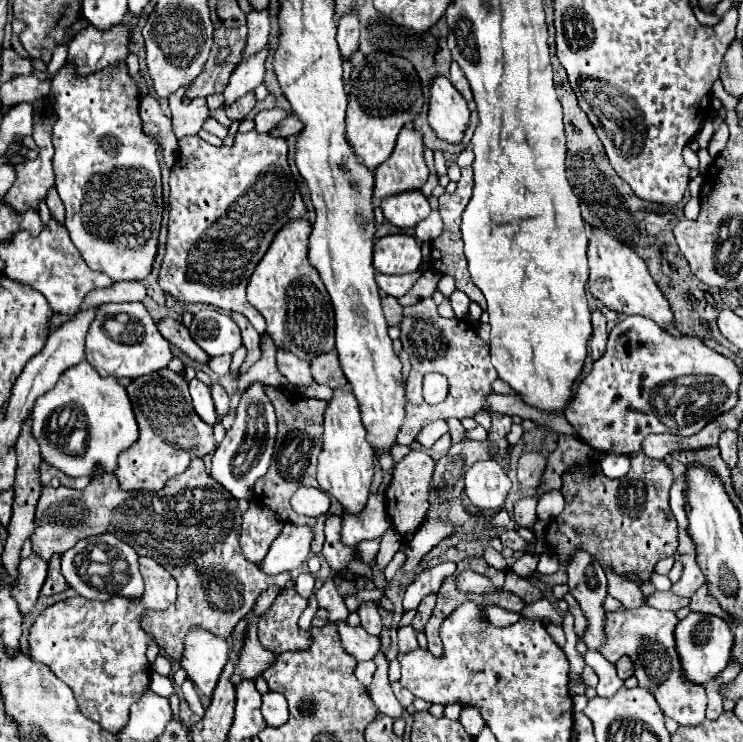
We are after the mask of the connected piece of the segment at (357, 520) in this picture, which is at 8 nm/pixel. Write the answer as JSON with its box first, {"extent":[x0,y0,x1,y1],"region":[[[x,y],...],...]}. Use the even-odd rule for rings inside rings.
{"extent":[342,494,388,544],"region":[[[370,494],[364,510],[360,514],[348,514],[344,510],[344,522],[342,522],[342,542],[358,544],[363,540],[381,537],[388,528],[388,516],[386,516],[386,504],[384,494]]]}

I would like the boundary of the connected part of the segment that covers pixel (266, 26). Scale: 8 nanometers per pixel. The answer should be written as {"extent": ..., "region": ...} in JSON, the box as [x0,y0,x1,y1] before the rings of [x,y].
{"extent":[244,10,270,60],"region":[[[268,10],[250,12],[248,14],[248,44],[246,44],[246,50],[244,50],[244,60],[248,56],[252,56],[252,52],[262,50],[266,46],[268,34],[270,34],[270,14],[268,14]]]}

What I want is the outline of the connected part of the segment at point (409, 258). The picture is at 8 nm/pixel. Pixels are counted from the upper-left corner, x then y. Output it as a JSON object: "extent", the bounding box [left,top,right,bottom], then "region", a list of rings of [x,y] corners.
{"extent":[374,234,420,274],"region":[[[392,234],[374,244],[374,268],[382,274],[412,274],[420,262],[420,244],[414,236]]]}

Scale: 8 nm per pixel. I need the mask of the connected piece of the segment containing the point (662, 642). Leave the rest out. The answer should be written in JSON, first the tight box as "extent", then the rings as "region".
{"extent":[600,606,706,726],"region":[[[648,606],[626,612],[608,612],[604,626],[606,644],[600,648],[600,652],[608,662],[616,662],[620,656],[628,654],[634,662],[634,676],[638,678],[638,684],[656,696],[662,712],[680,726],[696,726],[706,714],[706,690],[704,686],[690,684],[682,678],[672,636],[676,624],[678,618],[674,612],[660,612]]]}

